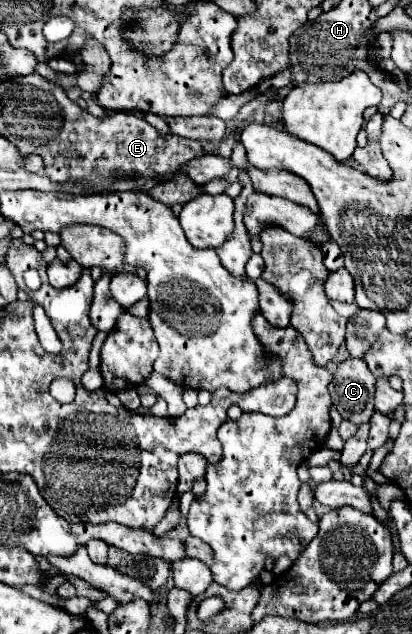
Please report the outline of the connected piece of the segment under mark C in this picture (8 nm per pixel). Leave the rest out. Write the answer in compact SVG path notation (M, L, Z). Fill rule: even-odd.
M362 358L344 360L330 384L330 396L344 420L364 424L374 412L374 382Z

